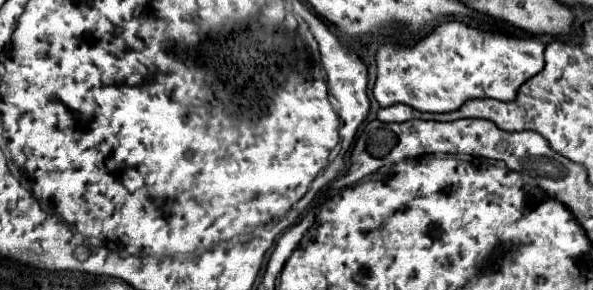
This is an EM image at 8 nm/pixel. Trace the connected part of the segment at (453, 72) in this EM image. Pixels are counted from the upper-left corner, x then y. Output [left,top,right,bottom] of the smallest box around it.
[374,20,544,112]

